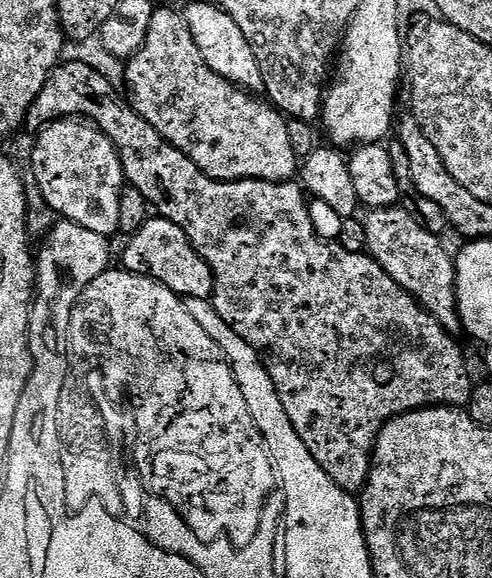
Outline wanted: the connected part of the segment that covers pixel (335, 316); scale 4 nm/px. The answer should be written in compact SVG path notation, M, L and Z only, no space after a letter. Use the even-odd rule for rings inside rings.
M80 59L74 60L73 63L61 62L60 66L53 69L42 93L36 98L35 105L30 109L26 127L29 132L39 133L51 123L59 122L60 119L77 117L95 125L102 134L110 137L112 144L120 151L127 186L138 189L138 193L142 193L142 197L146 197L149 208L159 218L168 219L174 225L178 225L178 229L182 229L182 233L186 233L192 247L210 265L212 276L216 278L216 289L212 293L211 303L216 307L222 320L226 321L226 324L230 325L230 328L234 329L241 339L248 342L257 351L265 369L269 371L271 380L274 381L282 406L286 409L286 414L290 417L295 432L306 443L306 449L310 449L314 461L318 461L318 465L322 465L322 469L326 469L326 473L330 477L330 481L334 481L334 485L351 493L359 493L364 490L372 468L372 450L376 447L376 438L380 436L380 430L396 415L404 415L408 411L420 411L423 407L467 408L472 396L474 378L472 379L471 373L468 372L468 363L464 360L459 345L452 340L455 338L426 308L417 303L415 297L406 293L406 289L399 287L390 277L390 273L386 273L386 269L382 269L382 265L378 265L372 260L371 255L367 253L359 255L356 251L347 251L346 248L339 247L336 243L327 243L326 240L320 239L315 225L312 224L312 215L308 212L309 200L299 182L267 183L257 179L240 179L236 183L223 183L221 179L211 179L206 173L202 173L202 169L198 169L198 165L194 165L194 161L190 161L190 157L186 157L186 153L182 153L177 147L167 143L158 133L158 129L154 129L154 125L147 123L132 108L131 103L122 94L121 88L119 91L98 68L91 67L90 64L83 63Z

